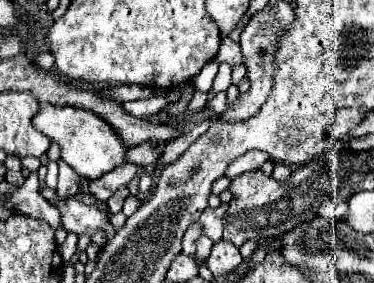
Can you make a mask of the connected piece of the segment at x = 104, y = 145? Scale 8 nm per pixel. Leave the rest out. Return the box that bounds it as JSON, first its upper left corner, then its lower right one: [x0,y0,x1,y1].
[32,104,130,180]

